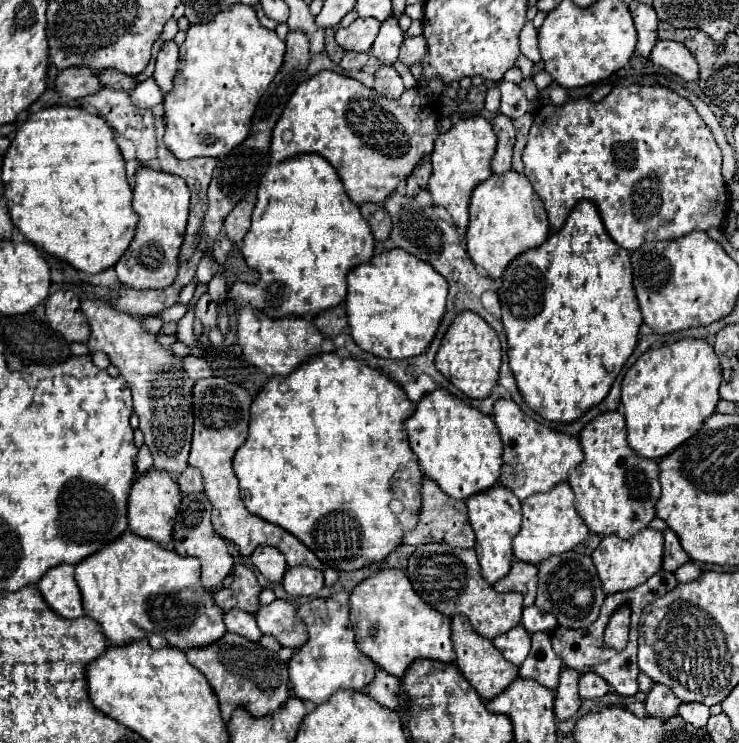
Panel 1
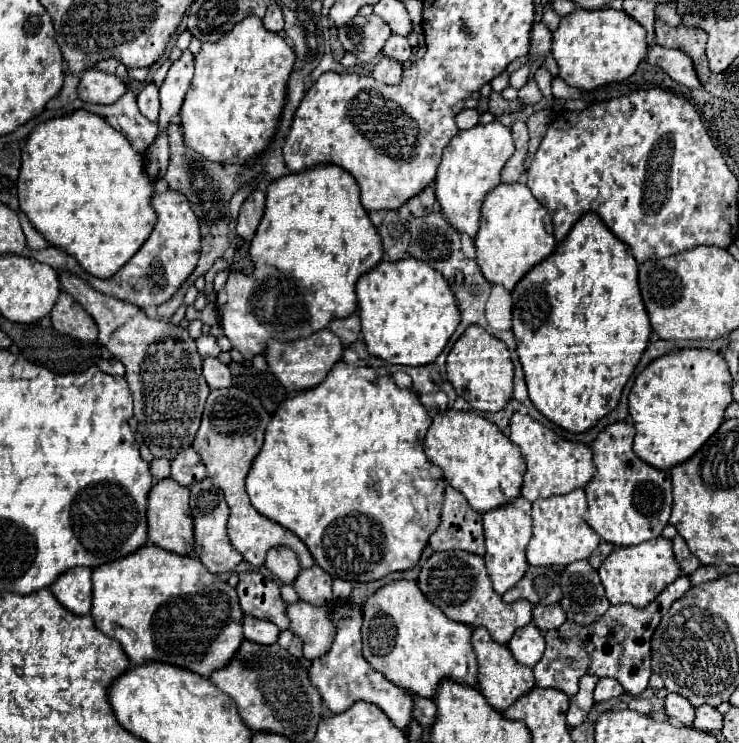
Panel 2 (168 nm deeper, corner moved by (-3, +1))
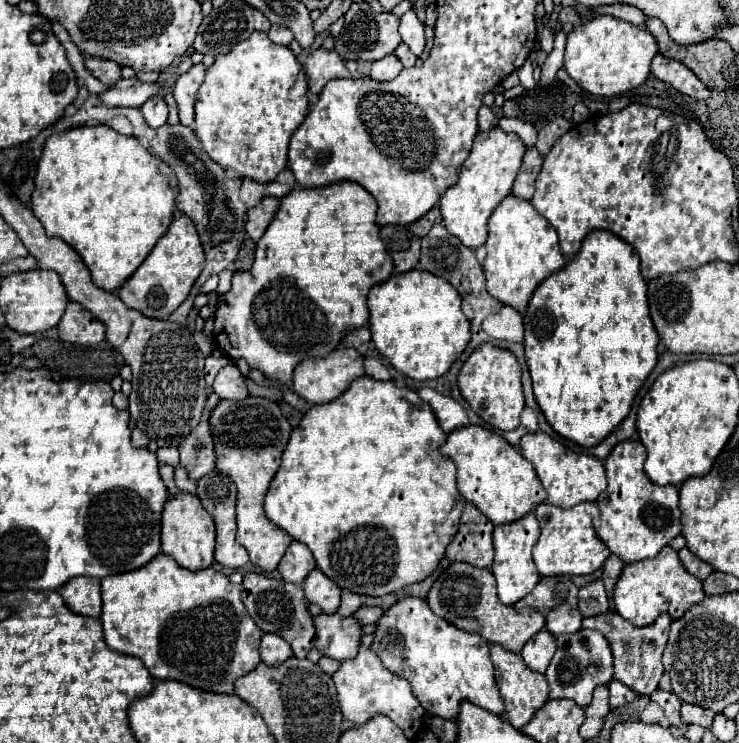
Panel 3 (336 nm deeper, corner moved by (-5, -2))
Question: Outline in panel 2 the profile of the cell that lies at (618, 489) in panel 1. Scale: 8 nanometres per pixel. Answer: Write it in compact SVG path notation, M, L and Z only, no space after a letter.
M613 422L607 428L603 428L597 438L591 444L593 450L593 464L595 464L595 474L591 482L585 486L587 494L587 512L585 512L585 522L605 540L615 546L635 546L641 542L647 542L651 538L657 538L661 530L669 522L671 514L671 476L665 470L653 468L651 464L643 462L635 452L633 452L633 436L635 428L627 422Z

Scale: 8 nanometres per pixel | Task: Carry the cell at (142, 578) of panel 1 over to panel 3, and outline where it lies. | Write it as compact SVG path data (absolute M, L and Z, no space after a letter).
M161 553L153 559L153 563L147 563L137 571L105 577L101 581L101 593L101 621L107 645L113 651L139 657L149 669L149 673L159 681L181 681L201 691L229 695L235 691L235 681L261 663L259 643L263 631L249 617L241 601L239 585L233 585L229 577L217 567L195 573L179 567L177 561Z

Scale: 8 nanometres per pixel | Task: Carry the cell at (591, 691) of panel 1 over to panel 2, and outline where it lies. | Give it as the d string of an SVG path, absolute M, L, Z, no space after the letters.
M599 678L597 686L595 686L595 692L593 692L595 702L603 702L603 700L615 698L619 694L623 694L623 688L615 678Z

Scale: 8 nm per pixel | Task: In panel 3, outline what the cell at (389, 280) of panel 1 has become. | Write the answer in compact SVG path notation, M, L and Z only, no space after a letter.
M407 271L369 291L369 329L377 351L403 375L417 381L445 375L471 341L469 321L461 311L461 297L445 279L427 271Z

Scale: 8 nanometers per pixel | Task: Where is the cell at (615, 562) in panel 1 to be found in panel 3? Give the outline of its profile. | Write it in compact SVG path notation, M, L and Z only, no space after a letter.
M665 547L665 551L661 551L661 555L657 555L657 559L645 559L641 563L625 565L625 569L615 585L615 593L613 593L615 611L637 627L655 623L655 619L663 613L671 615L671 621L681 619L685 615L685 611L689 611L693 605L701 603L703 599L705 599L703 583L699 579L693 579L693 575L689 575L689 571L685 571L685 567L679 561L677 551L671 547Z

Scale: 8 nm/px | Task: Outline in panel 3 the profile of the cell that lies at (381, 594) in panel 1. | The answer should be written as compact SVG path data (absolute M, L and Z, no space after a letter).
M419 597L399 599L385 611L375 631L373 651L377 651L389 671L409 679L419 703L431 715L455 721L463 701L483 707L493 715L505 715L503 697L495 683L495 671L489 657L489 643L485 643L481 635L445 623L445 619L433 615L427 601Z

